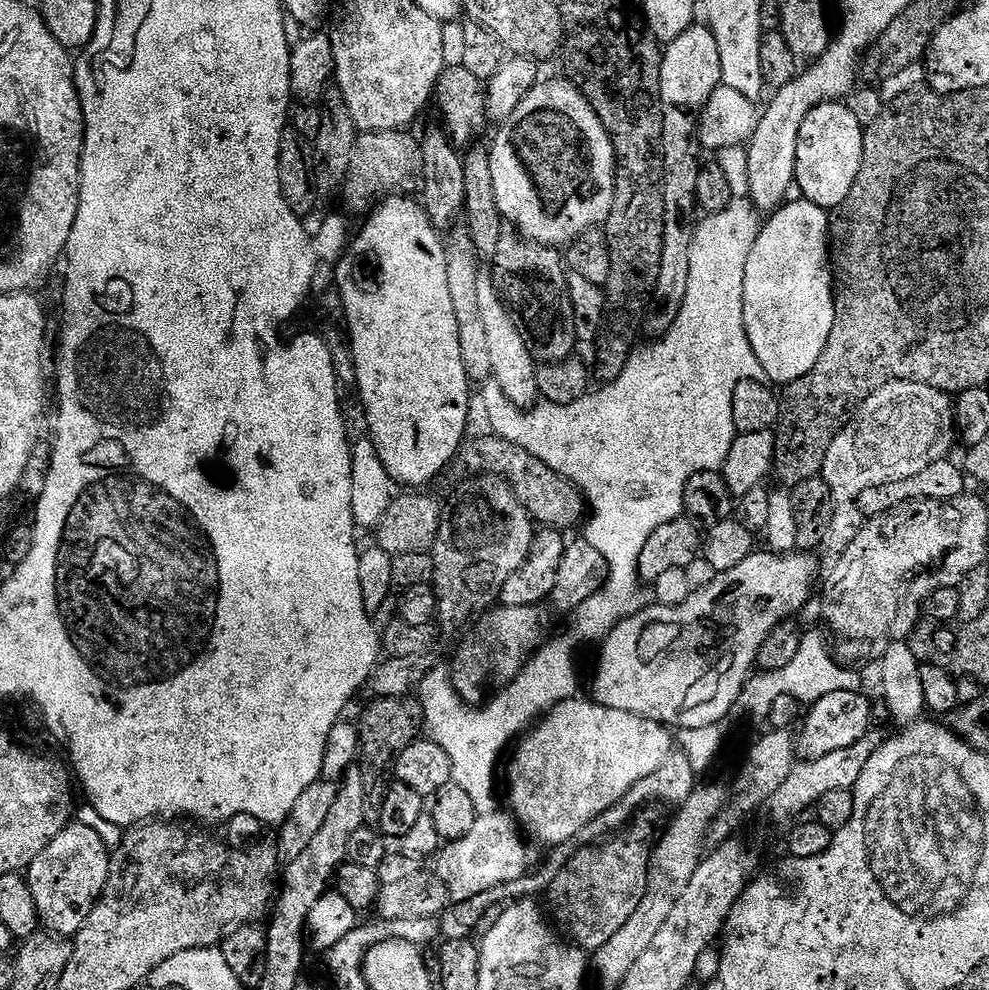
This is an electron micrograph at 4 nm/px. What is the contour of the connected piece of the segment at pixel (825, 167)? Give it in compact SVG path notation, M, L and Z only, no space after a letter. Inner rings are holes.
M836 100L821 101L804 114L796 131L794 177L797 189L800 188L801 192L799 193L805 199L821 207L823 202L830 198L830 194L837 194L836 186L838 183L844 182L846 166L859 148L858 138L855 137L855 128L858 125L859 122L851 107L847 103Z

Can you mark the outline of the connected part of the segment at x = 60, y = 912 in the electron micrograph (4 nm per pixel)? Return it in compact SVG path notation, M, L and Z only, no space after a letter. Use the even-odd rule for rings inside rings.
M69 822L64 829L34 858L26 870L30 894L34 894L34 906L40 915L41 925L47 931L65 938L75 937L86 918L100 899L108 877L110 850L90 830L90 826Z

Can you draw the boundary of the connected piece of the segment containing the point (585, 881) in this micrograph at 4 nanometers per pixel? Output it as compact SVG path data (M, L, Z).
M646 829L627 832L578 849L546 891L548 904L556 915L555 923L568 931L567 939L581 950L601 948L618 934L630 922L634 910L638 910L648 888L648 862L653 845L650 840L648 844Z

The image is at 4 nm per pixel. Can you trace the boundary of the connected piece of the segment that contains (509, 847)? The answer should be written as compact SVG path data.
M492 812L489 816L477 815L474 826L470 826L465 836L447 841L435 853L434 876L442 882L452 904L465 902L476 894L485 893L495 885L525 876L533 867L534 860L532 862L527 846L520 837L516 836L517 829L513 821L507 815L505 816L500 812Z

